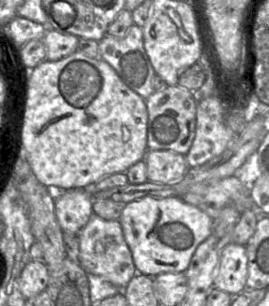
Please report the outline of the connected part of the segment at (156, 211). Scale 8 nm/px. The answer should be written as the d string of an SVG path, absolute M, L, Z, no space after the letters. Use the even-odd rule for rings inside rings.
M147 196L127 203L118 221L130 248L137 273L154 278L161 273L184 272L196 248L210 235L213 219L197 207L184 202L180 197Z

